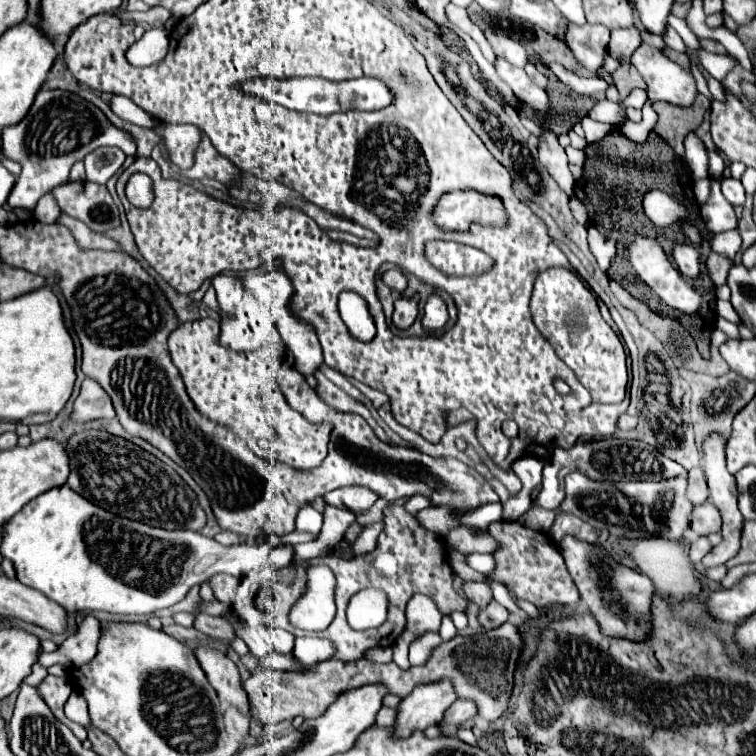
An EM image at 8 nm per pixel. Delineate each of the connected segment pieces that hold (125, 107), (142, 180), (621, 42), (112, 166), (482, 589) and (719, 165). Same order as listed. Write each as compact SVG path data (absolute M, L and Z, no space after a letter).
M114 95L112 97L112 103L110 103L112 111L122 117L124 121L130 121L134 125L140 125L140 127L146 127L146 129L154 129L158 127L158 121L148 115L146 111L142 111L136 103L132 103L128 97L122 97L122 95Z
M135 173L130 177L128 185L126 185L126 195L130 199L130 203L135 207L148 208L146 206L146 196L152 193L152 181L144 173Z
M636 27L634 29L624 29L622 33L612 33L610 55L614 59L618 59L620 63L628 63L632 53L640 47L640 43L642 43L642 35Z
M98 147L86 155L86 179L94 183L106 183L124 163L126 155L118 147Z
M466 583L464 589L466 589L468 597L470 597L480 609L484 609L484 607L490 603L490 599L492 599L492 591L488 589L486 583Z
M708 149L708 177L716 177L716 179L724 179L724 161L714 153L714 149Z

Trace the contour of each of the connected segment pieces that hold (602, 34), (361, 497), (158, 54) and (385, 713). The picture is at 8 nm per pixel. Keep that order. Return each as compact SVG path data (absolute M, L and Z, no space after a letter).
M568 25L566 31L566 43L572 49L574 57L580 65L584 65L590 71L598 71L604 65L604 57L608 53L608 41L610 41L610 29L602 25Z
M340 487L327 493L324 499L327 504L348 508L358 514L370 509L378 495L366 487Z
M148 29L144 37L126 51L126 59L130 65L148 67L162 61L166 57L166 51L168 51L168 31Z
M382 707L378 711L378 719L376 719L376 725L382 725L382 727L390 727L396 723L396 709L390 709L390 707Z

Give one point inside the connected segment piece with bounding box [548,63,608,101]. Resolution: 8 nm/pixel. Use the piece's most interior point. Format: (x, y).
(593, 87)

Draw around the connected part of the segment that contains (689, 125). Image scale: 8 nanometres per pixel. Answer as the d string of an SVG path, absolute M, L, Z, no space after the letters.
M698 95L690 109L676 107L670 103L654 103L654 111L658 113L658 123L654 125L654 133L658 133L678 155L684 155L684 137L694 133L702 119L700 111L704 113L704 95Z

